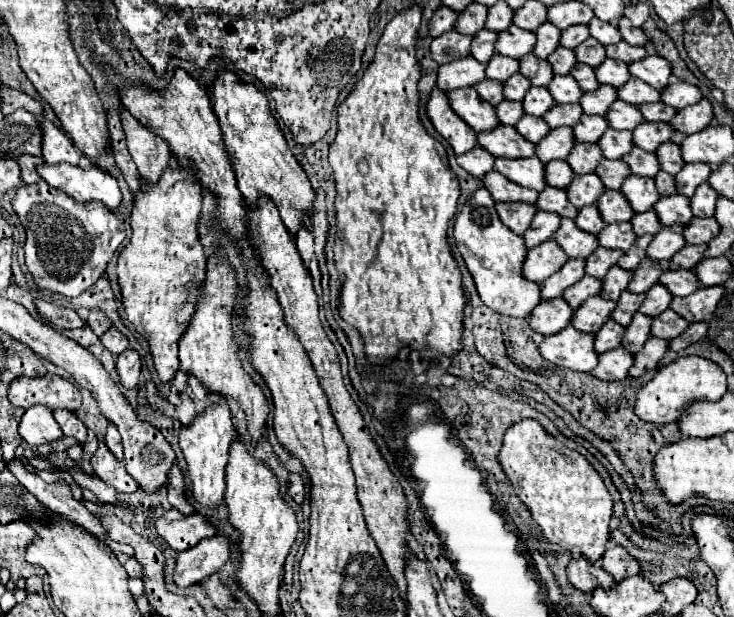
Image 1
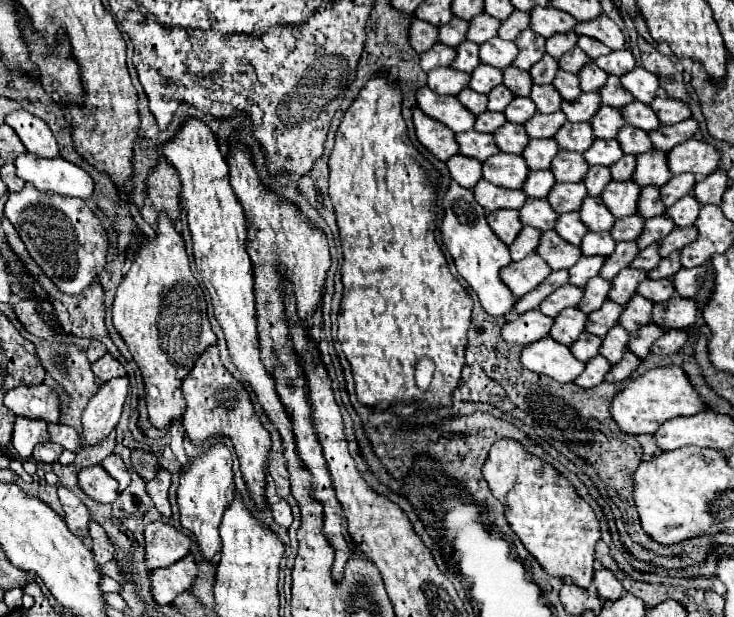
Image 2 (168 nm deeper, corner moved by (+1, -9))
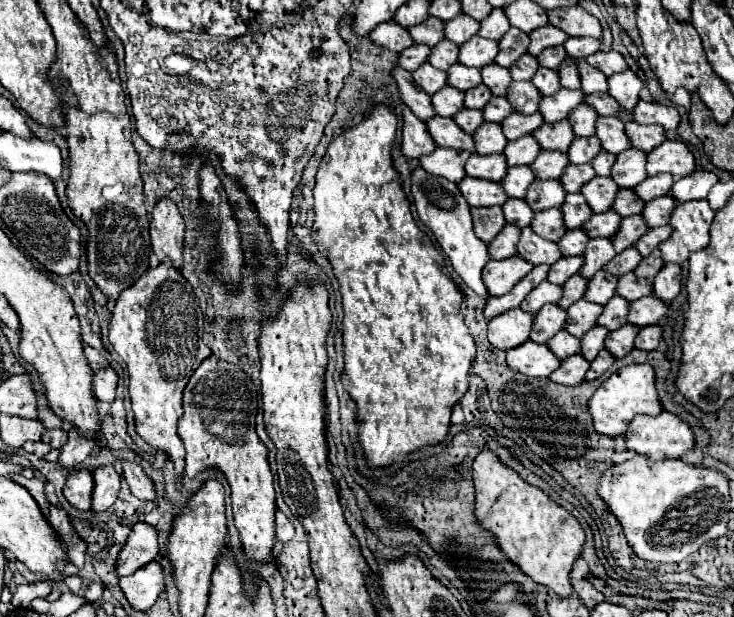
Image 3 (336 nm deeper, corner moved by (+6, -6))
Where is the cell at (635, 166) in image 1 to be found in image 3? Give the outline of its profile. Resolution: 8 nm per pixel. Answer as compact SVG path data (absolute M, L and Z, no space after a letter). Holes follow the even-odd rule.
M598 152L592 160L592 168L596 170L598 176L610 176L610 168L612 164L616 162L616 156L614 154L608 154L608 152Z

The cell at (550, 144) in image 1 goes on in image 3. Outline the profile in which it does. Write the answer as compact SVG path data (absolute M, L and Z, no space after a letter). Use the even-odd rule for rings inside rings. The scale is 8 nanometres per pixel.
M528 134L524 138L508 142L504 148L504 158L508 166L522 166L522 164L530 164L538 156L538 152L540 152L540 146Z

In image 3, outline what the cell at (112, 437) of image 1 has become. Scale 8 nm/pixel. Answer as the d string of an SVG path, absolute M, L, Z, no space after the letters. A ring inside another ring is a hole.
M102 466L94 472L94 492L92 492L92 512L104 512L108 510L120 490L120 476L112 466Z

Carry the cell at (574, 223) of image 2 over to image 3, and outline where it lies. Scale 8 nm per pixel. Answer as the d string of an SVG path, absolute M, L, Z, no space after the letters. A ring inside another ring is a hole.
M558 208L536 212L530 226L538 236L542 236L546 240L552 240L552 242L558 242L566 232L564 222L562 222L562 212Z

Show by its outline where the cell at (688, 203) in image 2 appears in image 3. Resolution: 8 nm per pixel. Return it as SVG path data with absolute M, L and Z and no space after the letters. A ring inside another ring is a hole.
M660 196L656 200L650 200L644 204L644 220L648 220L648 228L654 228L654 226L664 226L668 224L670 220L670 212L674 208L674 200L670 196Z

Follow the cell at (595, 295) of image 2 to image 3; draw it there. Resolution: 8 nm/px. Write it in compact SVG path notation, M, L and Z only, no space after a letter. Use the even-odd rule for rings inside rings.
M572 276L572 278L568 278L566 284L562 286L562 298L556 302L556 306L566 310L570 304L574 304L574 302L580 300L580 298L584 298L586 284L588 284L588 280L584 280L582 276Z

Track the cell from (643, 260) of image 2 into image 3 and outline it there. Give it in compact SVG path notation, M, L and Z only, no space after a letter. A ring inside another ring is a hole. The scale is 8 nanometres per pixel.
M632 246L632 248L628 248L628 250L616 254L616 256L604 266L604 272L614 274L614 276L622 276L622 274L626 274L626 272L632 272L632 270L638 266L640 260L642 260L640 252Z

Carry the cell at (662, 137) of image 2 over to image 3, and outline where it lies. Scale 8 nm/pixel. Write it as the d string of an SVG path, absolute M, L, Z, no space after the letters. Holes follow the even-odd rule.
M626 122L626 136L630 140L630 146L642 152L650 152L656 148L662 140L666 140L666 134L660 126L640 126L636 122Z

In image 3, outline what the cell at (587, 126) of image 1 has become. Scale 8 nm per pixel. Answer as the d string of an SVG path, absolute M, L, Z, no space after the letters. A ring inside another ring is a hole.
M568 120L554 122L554 124L542 124L540 128L536 128L532 136L536 138L542 150L560 150L560 152L566 152L572 140L576 138Z

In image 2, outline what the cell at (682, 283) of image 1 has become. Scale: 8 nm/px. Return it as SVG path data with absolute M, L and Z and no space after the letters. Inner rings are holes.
M647 279L647 281L639 283L637 293L645 295L647 299L651 299L655 303L661 303L661 301L669 301L669 297L675 295L675 287L673 287L671 279L661 279L661 281Z

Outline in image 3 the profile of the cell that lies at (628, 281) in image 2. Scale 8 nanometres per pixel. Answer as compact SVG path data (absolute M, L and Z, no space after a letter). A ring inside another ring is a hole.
M600 270L596 276L592 276L588 280L588 292L584 294L584 298L588 302L596 302L596 304L604 306L612 298L612 294L616 292L616 282L618 282L616 276Z

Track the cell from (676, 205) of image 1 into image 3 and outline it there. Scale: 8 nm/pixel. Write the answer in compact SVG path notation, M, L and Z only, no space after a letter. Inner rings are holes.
M628 216L622 218L622 228L616 230L616 236L612 236L612 244L616 248L616 252L622 252L626 248L630 248L632 244L636 244L636 240L648 230L646 222L642 216Z

